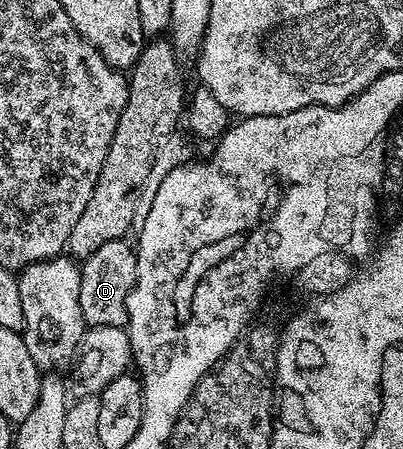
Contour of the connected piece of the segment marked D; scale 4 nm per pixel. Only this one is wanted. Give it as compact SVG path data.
M123 238L104 242L96 254L81 261L80 267L80 310L84 314L87 325L123 327L129 321L128 294L132 294L132 286L138 277L138 254L133 243Z

